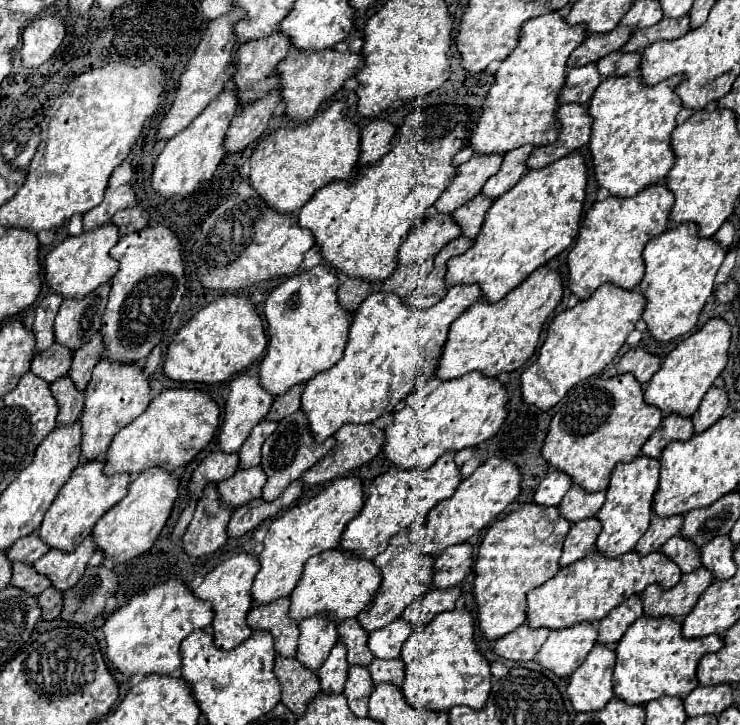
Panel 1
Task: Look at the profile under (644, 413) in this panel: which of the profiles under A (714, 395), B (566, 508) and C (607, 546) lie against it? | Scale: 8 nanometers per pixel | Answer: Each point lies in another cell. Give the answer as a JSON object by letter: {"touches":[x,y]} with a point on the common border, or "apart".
{"A":"apart","B":{"touches":[587,490]},"C":{"touches":[619,463]}}

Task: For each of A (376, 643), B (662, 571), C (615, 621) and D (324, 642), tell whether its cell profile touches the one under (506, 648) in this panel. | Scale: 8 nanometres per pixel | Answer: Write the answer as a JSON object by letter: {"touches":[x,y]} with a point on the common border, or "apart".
{"A":"apart","B":{"touches":[536,629]},"C":"apart","D":"apart"}

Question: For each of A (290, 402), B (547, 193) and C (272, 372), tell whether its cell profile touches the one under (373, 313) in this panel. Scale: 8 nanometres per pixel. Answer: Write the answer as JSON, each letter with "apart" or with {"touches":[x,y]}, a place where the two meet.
{"A":{"touches":[300,396]},"B":{"touches":[466,284]},"C":{"touches":[340,358]}}

